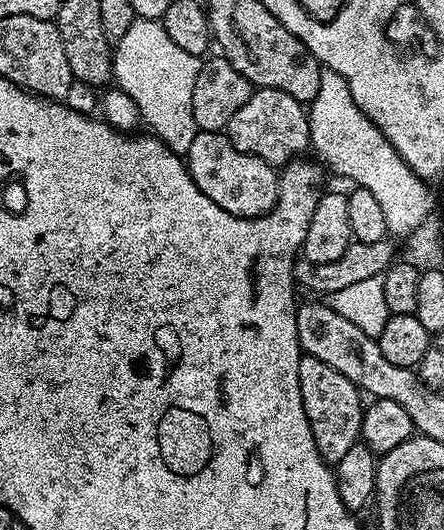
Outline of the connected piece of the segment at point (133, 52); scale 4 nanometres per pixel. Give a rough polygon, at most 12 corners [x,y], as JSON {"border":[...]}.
{"border":[[136,19],[113,46],[113,84],[143,126],[185,155],[200,131],[202,61]]}

